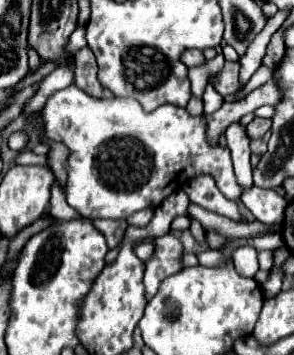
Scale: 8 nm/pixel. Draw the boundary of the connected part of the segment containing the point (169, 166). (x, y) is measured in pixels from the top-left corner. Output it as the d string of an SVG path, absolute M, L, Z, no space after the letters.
M76 85L52 93L40 115L46 137L64 143L70 151L64 191L68 205L82 217L128 219L140 209L160 205L196 173L210 173L228 199L236 199L242 193L232 171L230 151L220 145L208 145L204 137L204 115L192 117L176 105L160 105L160 109L146 113L134 99L96 101Z

